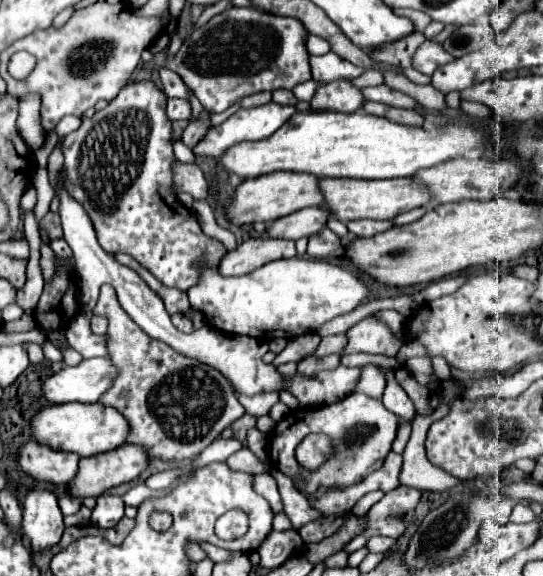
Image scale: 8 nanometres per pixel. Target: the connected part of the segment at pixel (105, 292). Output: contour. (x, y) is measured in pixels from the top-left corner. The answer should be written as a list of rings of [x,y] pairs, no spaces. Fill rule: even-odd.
[[[110,284],[100,288],[94,314],[108,320],[106,348],[110,356],[126,368],[126,372],[118,376],[118,384],[114,384],[100,402],[116,408],[130,420],[128,442],[150,448],[150,456],[154,458],[182,462],[198,456],[226,426],[244,414],[232,384],[216,368],[188,358],[142,332],[142,328],[122,312]]]

